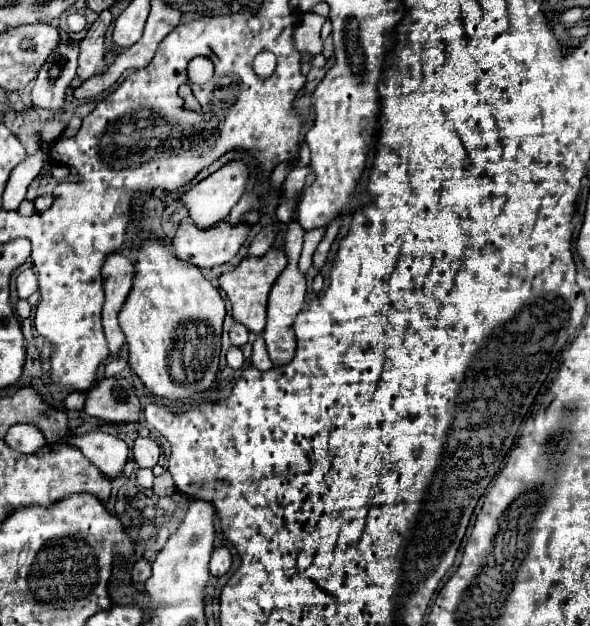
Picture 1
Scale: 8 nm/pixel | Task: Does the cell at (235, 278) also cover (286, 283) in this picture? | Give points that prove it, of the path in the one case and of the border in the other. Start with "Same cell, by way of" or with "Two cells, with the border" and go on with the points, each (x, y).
Two cells, with the border (262, 334), (267, 323), (267, 302), (271, 288), (287, 265), (287, 257), (283, 248)

